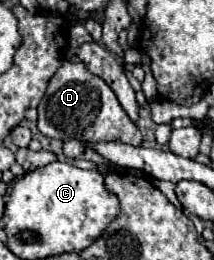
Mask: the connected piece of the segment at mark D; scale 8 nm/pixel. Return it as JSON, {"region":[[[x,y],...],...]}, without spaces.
{"region":[[[63,61],[49,81],[49,87],[39,103],[37,127],[43,135],[61,141],[123,141],[129,145],[141,145],[143,141],[141,131],[127,117],[109,85],[101,77],[93,75],[83,63],[71,61]]]}

